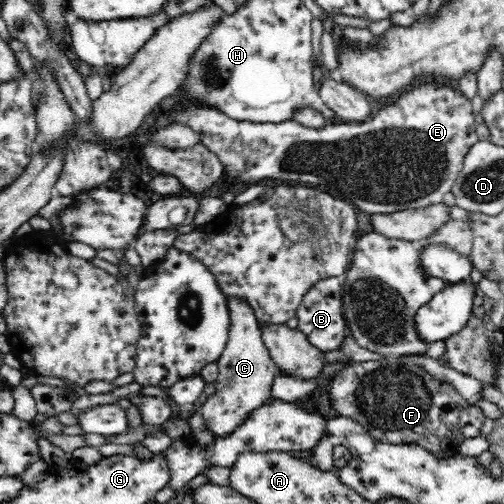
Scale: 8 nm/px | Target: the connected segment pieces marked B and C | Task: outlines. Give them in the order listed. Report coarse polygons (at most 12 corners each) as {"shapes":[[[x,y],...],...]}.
{"shapes":[[[343,279],[319,280],[296,317],[310,345],[334,352],[347,323]],[[243,300],[216,362],[216,390],[198,408],[229,436],[273,398],[280,374]]]}

